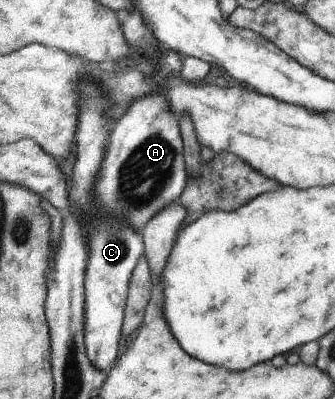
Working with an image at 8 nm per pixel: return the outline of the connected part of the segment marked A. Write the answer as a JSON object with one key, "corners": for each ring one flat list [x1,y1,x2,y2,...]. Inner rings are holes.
{"corners":[[161,93,133,101,117,122,117,135,109,143,101,181,97,183,97,209,123,212,135,231,142,231,161,209,179,201,187,174,183,145,179,135,179,118,169,111,169,103]]}

